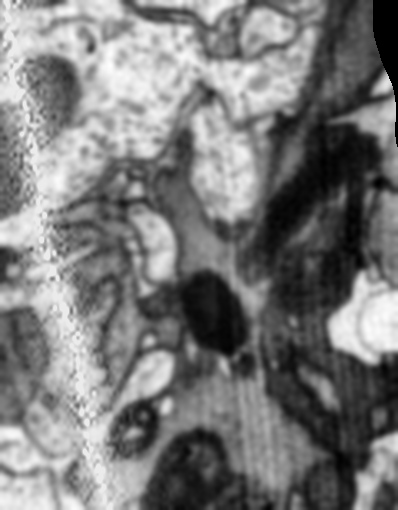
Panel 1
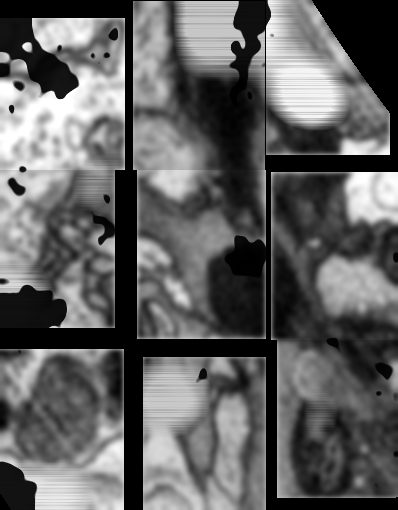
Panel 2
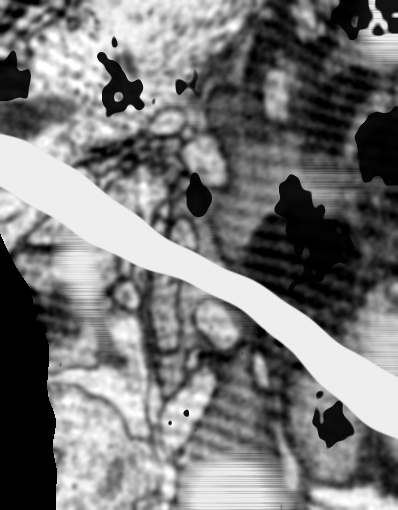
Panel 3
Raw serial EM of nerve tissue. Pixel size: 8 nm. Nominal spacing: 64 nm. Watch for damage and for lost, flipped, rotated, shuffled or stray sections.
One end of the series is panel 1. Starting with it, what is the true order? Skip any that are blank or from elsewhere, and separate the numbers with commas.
1, 2, 3

